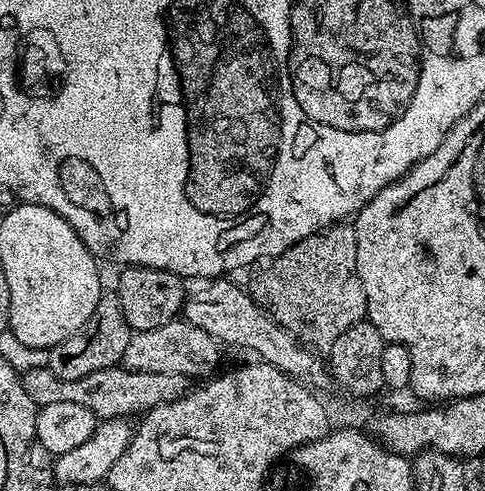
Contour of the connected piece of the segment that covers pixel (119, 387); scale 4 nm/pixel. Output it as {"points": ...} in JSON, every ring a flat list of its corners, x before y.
{"points":[[122,367,93,371,81,379,57,379,50,369,30,369,22,374,25,391,42,407,49,403,78,403,89,407,99,419,131,419,131,416,142,415,149,409,156,409,165,403,173,403,189,392,189,378,185,375,157,375,129,371]]}

